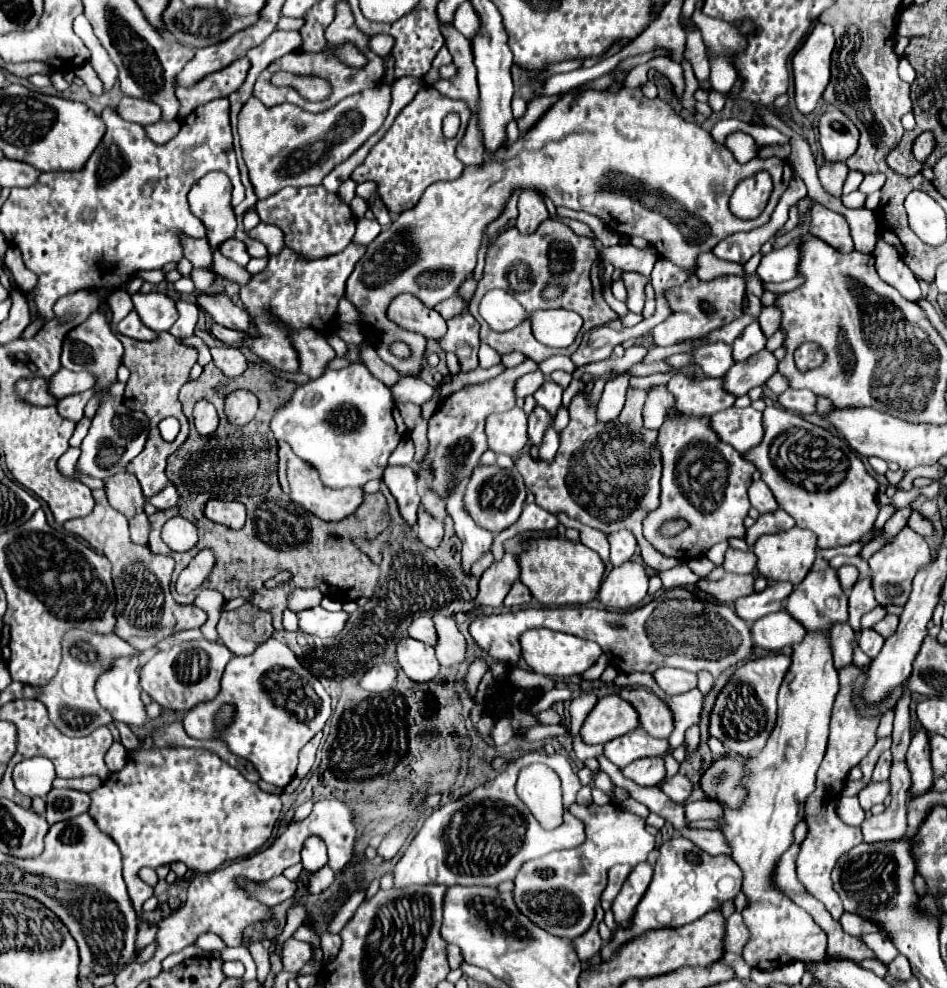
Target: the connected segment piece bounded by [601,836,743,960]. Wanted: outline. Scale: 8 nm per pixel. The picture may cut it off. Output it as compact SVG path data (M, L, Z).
M675 836L669 842L661 844L659 848L659 858L655 862L655 874L653 880L637 906L637 916L633 918L633 928L623 930L617 928L613 940L609 944L603 944L601 948L601 958L607 960L613 956L613 952L625 942L631 940L633 936L643 934L645 930L651 928L679 928L685 924L695 922L697 918L705 916L711 910L717 910L723 902L733 900L739 890L741 890L741 868L735 864L729 854L707 854L701 852L691 840L683 836Z

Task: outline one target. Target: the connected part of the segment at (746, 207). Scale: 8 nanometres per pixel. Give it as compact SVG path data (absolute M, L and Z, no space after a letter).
M757 172L737 184L729 198L729 210L739 220L753 220L757 218L773 192L773 180L769 172Z

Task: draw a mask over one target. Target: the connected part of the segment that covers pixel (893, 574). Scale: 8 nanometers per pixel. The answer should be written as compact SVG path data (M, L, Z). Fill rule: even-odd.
M903 528L891 544L885 544L881 550L877 550L869 558L869 568L873 570L873 590L875 598L881 606L891 606L891 604L905 604L907 596L911 592L911 582L917 570L931 560L931 550L925 542L925 538L911 528Z

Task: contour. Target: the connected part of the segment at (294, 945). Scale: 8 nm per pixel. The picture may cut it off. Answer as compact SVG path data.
M295 938L285 940L281 948L281 964L285 972L299 972L311 960L311 946L307 942L297 942Z

